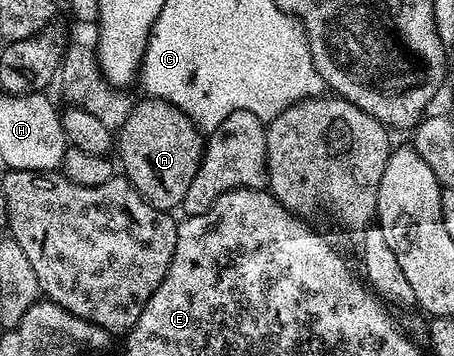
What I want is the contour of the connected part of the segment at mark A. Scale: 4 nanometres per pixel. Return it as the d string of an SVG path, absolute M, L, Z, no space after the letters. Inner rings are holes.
M145 96L142 99L142 102L138 101L134 105L133 111L129 113L127 120L121 125L115 138L115 150L116 153L121 153L121 166L125 169L122 171L124 177L129 179L129 183L152 206L169 212L180 207L187 193L187 188L191 185L191 180L195 178L196 172L199 171L206 143L203 141L203 134L197 123L190 120L180 108L169 102L164 102L162 98Z

